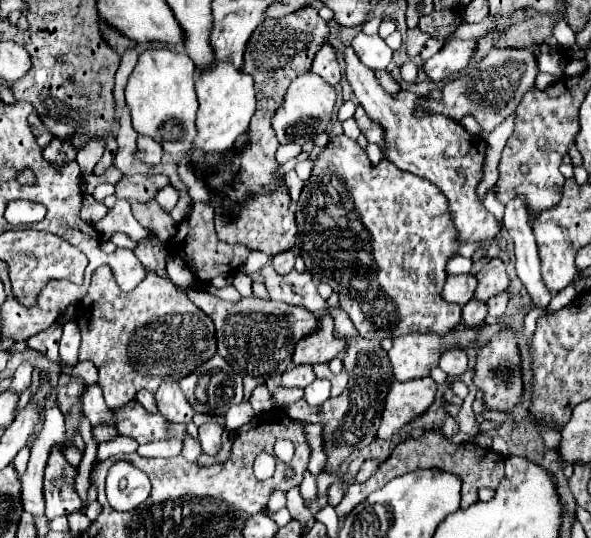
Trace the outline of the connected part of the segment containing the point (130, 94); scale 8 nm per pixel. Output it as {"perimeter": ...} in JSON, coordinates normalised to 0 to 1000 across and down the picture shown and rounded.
{"perimeter":[[[266,89],[235,104],[228,130],[218,141],[212,164],[212,190],[222,204],[225,238],[235,249],[255,253],[272,275],[293,290],[310,290],[327,275],[333,249],[333,175],[330,175],[330,119],[310,93]]]}

